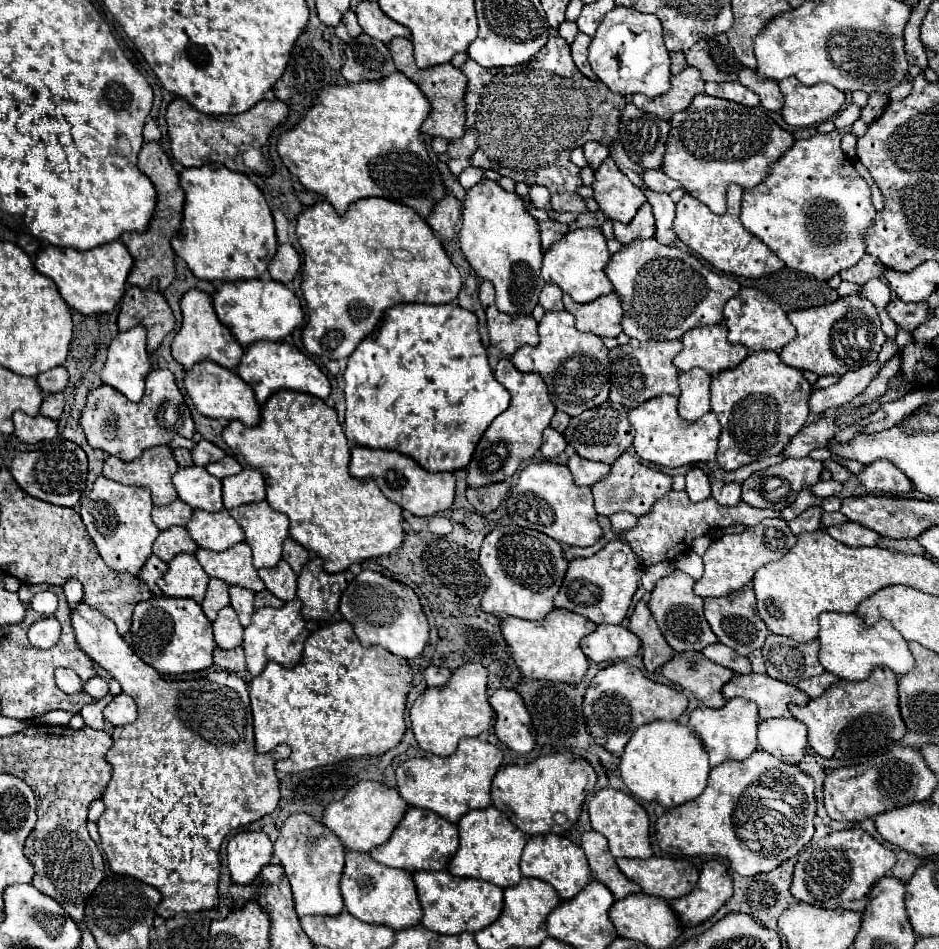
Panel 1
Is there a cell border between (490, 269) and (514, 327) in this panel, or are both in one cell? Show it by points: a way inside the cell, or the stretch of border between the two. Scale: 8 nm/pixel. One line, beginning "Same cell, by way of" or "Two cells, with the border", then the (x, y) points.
Two cells, with the border (481, 279), (490, 281), (494, 285), (496, 306), (500, 312), (515, 316), (532, 313)

